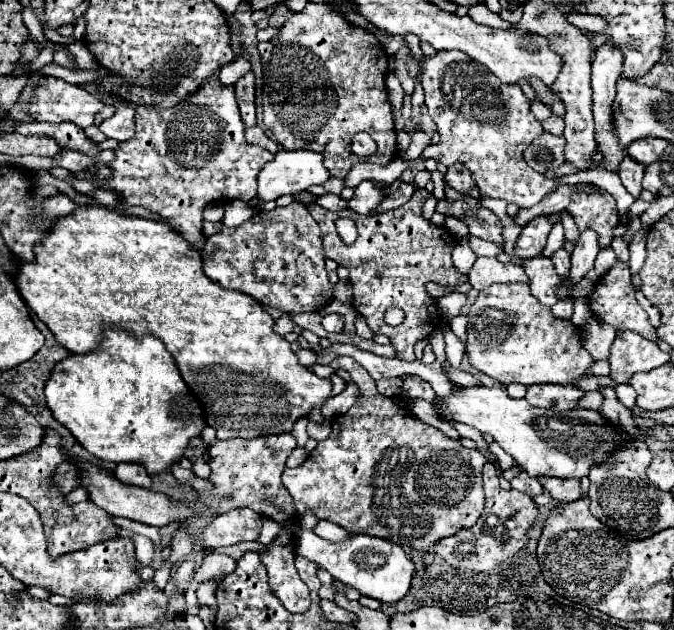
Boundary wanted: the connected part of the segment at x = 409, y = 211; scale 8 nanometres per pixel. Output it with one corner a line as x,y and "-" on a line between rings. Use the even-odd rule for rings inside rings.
417,189
405,205
379,215
359,215
351,209
331,213
319,205
309,207
309,213
323,233
325,257
331,257
351,271
349,279
355,293
353,307
365,317
373,333
383,333
391,339
391,345
395,347
395,353
401,361
415,361
413,345
419,339
429,337
441,325
437,303
425,291
425,283
435,281
439,285
461,285
467,281
465,275
453,269
451,256
455,239
447,231
431,231
433,223
421,217
421,207
425,199
427,191
-
339,217
349,217
355,221
357,241
353,245
345,245
341,241
335,229
335,221
-
389,307
399,307
405,311
405,321
401,325
389,327
383,321
383,315

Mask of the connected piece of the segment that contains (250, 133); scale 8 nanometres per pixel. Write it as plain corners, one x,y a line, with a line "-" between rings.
259,125
247,127
247,141
253,143
253,145
259,145
259,147
271,151
271,153
277,153
277,151
279,151
279,149
277,149
277,143
273,143

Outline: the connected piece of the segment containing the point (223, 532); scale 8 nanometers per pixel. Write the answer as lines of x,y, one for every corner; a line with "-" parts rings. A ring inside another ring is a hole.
233,509
215,517
201,533
203,547
223,547
241,541
255,541
259,537
263,519
251,509

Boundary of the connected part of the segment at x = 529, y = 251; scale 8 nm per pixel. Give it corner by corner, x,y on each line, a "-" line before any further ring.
537,217
533,219
527,227
523,227
523,231
517,237
515,243
515,253
521,259
533,259
539,257
545,249
547,243
547,235
551,231
551,223
547,221
547,217

